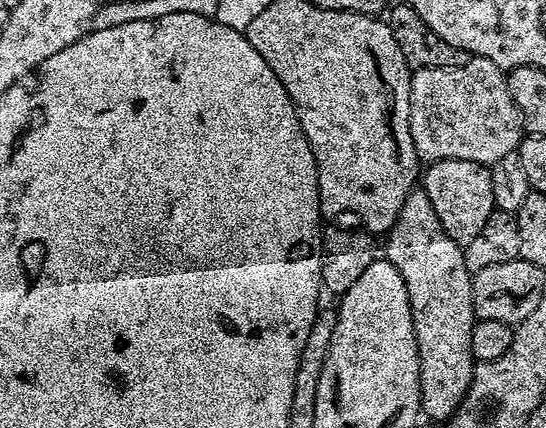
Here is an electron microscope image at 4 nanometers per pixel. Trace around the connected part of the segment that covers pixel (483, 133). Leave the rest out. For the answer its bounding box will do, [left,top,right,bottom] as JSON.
[410,56,524,166]

